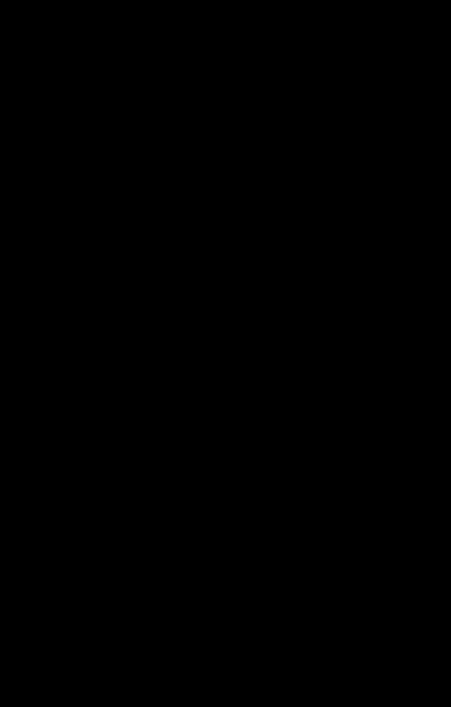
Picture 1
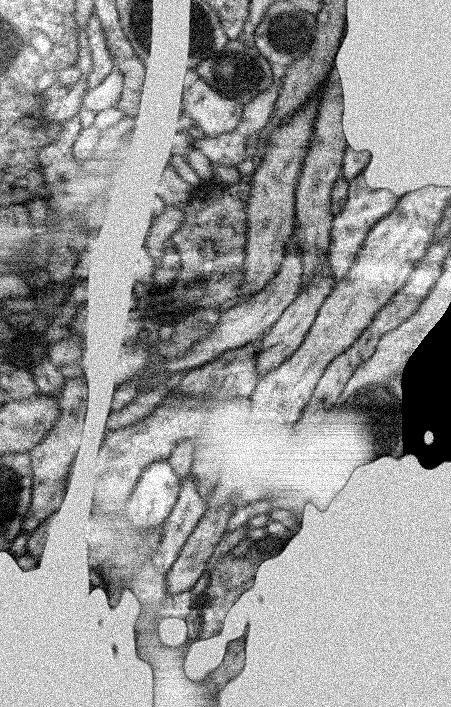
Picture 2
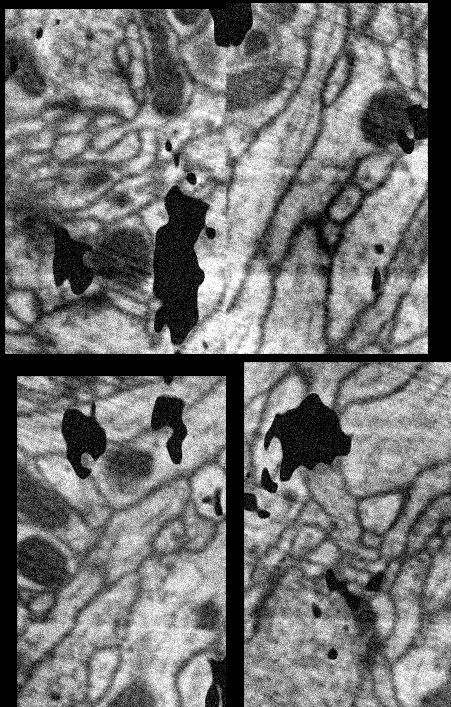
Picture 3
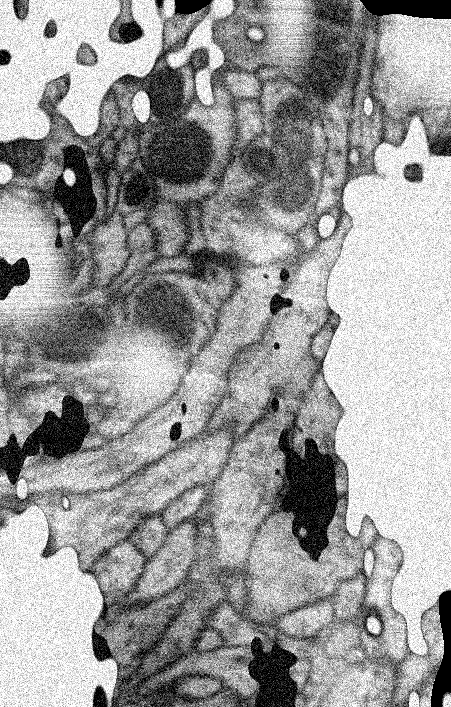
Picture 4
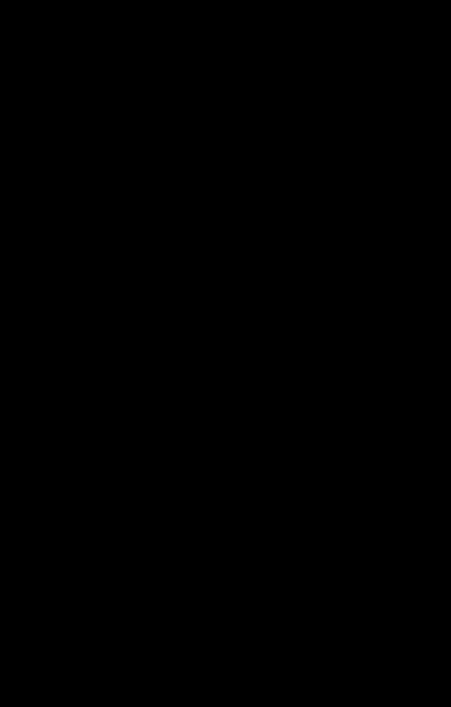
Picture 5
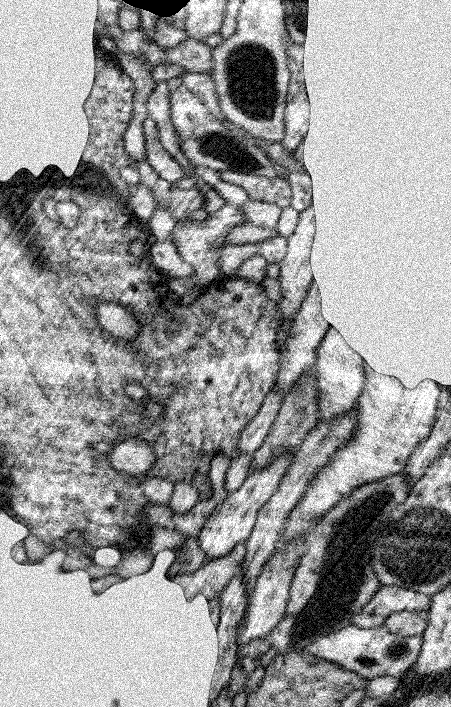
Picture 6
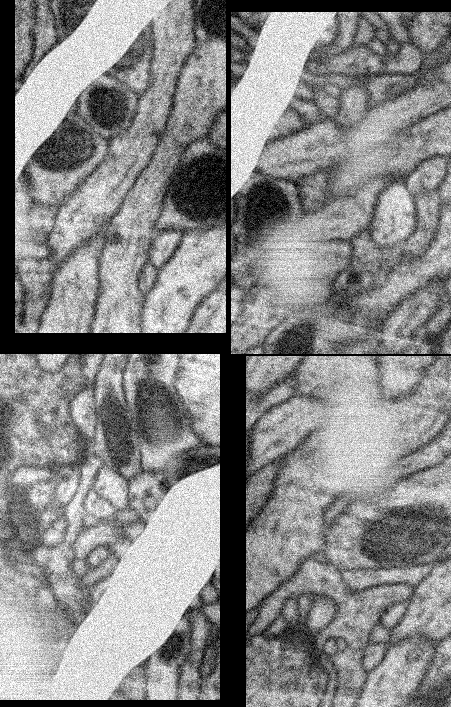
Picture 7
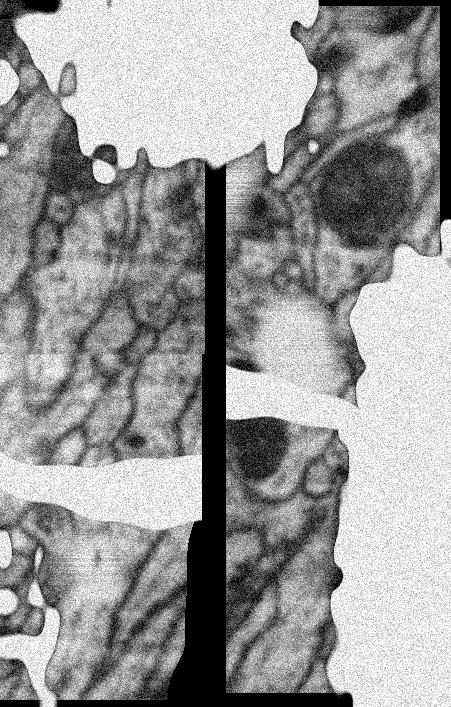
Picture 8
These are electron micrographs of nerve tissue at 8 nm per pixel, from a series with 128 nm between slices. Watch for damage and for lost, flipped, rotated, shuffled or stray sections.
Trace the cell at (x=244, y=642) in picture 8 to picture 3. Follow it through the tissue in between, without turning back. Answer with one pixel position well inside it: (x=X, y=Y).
(x=104, y=664)

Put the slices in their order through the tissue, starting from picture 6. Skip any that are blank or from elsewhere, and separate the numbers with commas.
6, 2, 7, 3, 4, 8

